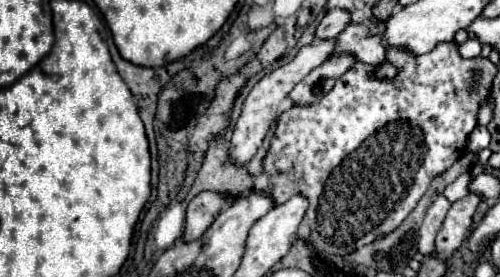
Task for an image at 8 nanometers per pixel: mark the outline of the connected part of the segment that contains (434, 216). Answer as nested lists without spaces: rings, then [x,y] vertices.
[[[439,195],[435,203],[431,205],[431,209],[427,211],[421,231],[419,231],[419,251],[423,255],[429,255],[435,249],[435,237],[441,231],[441,225],[449,209],[451,209],[451,201],[445,195]]]

